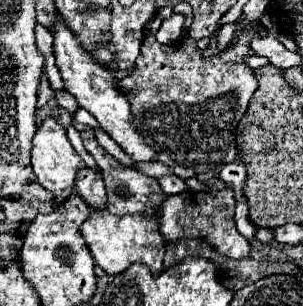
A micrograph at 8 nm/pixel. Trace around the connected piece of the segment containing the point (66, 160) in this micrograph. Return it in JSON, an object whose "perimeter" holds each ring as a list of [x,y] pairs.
{"perimeter":[[[52,117],[42,121],[42,125],[38,127],[32,143],[34,143],[34,147],[32,147],[32,167],[34,167],[34,173],[38,177],[38,183],[46,191],[54,193],[56,203],[64,203],[64,199],[68,199],[72,195],[78,169],[84,169],[86,163],[80,159],[80,155],[70,145],[70,141],[66,137],[66,129],[62,125],[58,125]]]}

